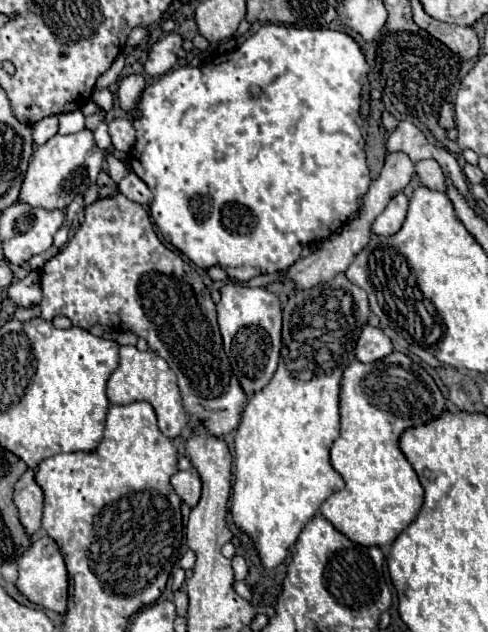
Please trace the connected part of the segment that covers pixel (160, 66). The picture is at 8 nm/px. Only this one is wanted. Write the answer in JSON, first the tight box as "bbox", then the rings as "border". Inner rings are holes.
{"bbox":[145,32,183,76],"border":[[[175,32],[167,34],[167,38],[161,38],[149,48],[149,58],[145,62],[145,72],[149,76],[159,76],[171,70],[177,64],[177,52],[181,48],[183,38]]]}

